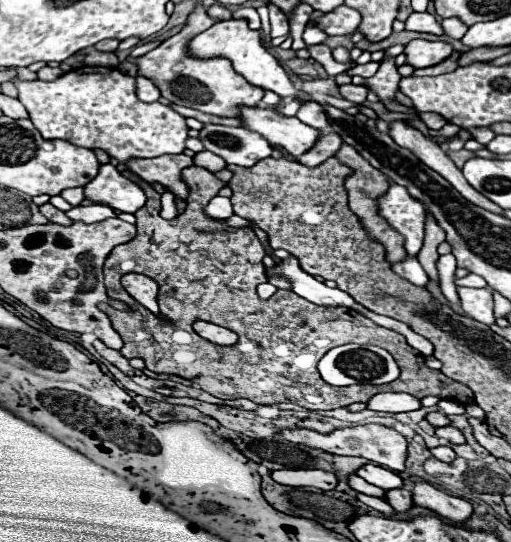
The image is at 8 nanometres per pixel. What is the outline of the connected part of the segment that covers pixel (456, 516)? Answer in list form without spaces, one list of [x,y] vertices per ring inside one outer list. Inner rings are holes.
[[[424,481],[414,483],[412,495],[414,495],[416,505],[420,505],[424,509],[430,509],[438,517],[448,519],[452,523],[464,525],[474,513],[472,505],[468,501],[464,501],[460,497],[454,497],[454,495],[448,495],[446,491],[436,489],[436,487],[432,487],[430,483],[424,483]]]

